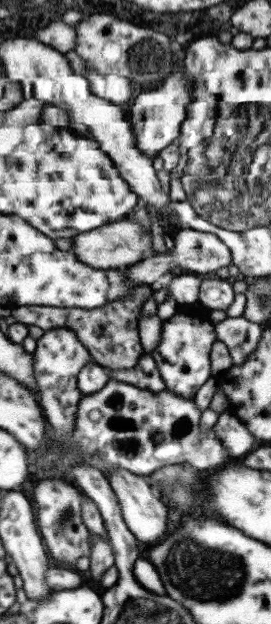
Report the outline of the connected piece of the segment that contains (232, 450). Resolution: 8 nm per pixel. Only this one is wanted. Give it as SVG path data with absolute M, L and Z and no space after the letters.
M228 411L218 415L212 430L229 456L241 456L253 448L255 438L249 434L245 424L241 424Z

